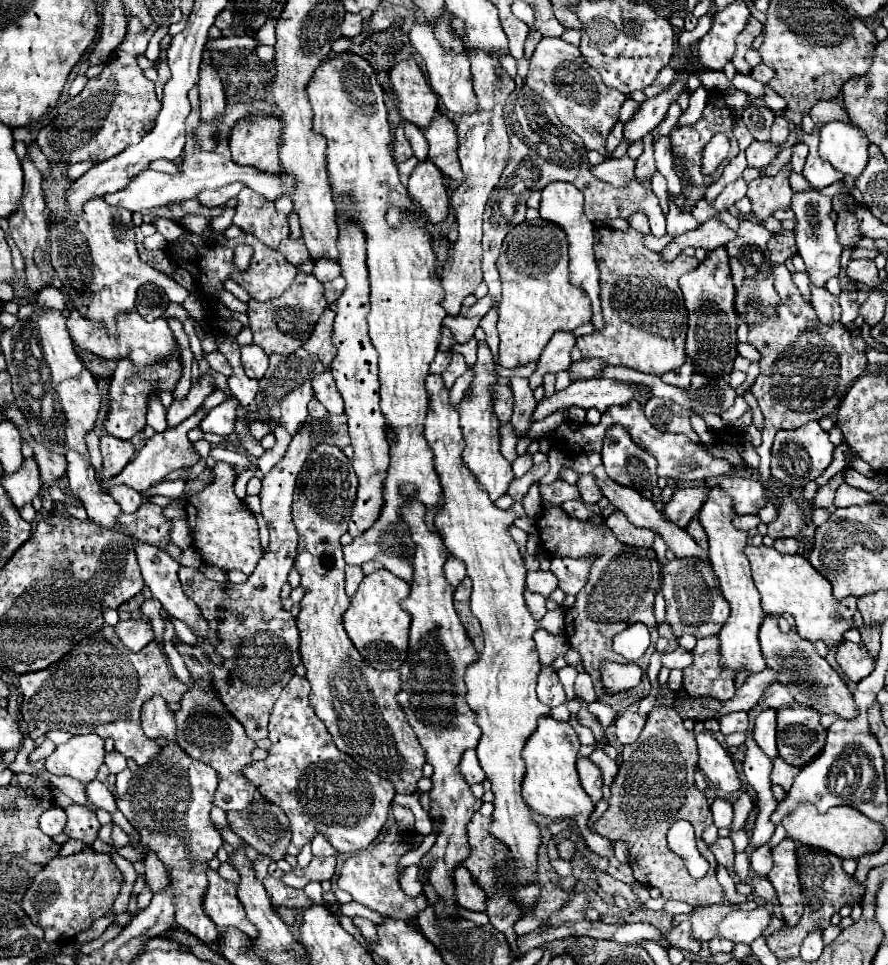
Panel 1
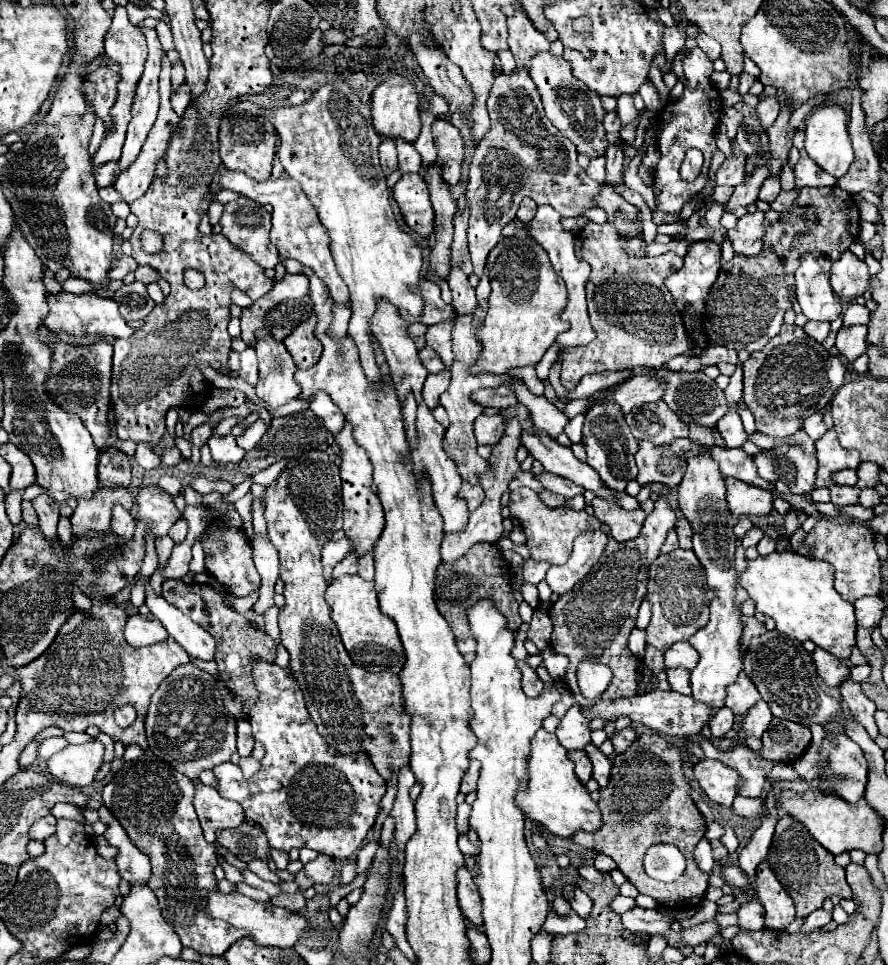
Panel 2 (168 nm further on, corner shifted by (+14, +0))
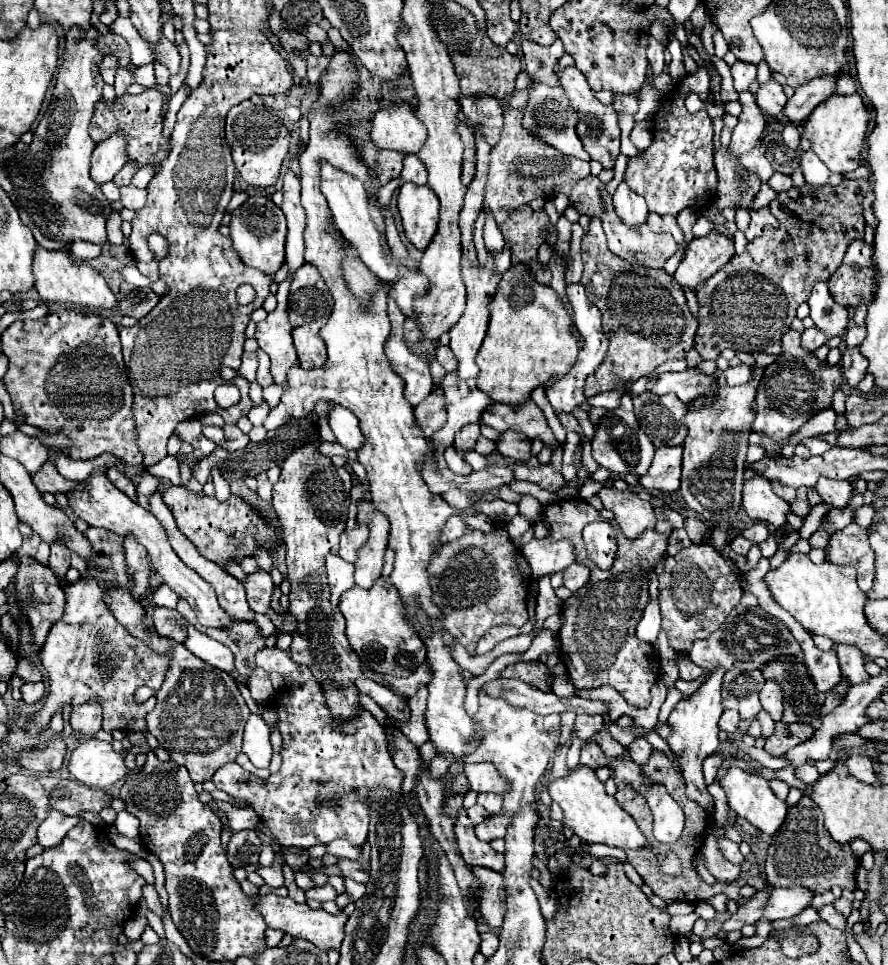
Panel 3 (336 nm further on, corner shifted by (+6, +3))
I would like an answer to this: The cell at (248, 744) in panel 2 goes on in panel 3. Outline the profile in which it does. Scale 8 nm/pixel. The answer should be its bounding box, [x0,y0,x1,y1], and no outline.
[242,714,272,768]

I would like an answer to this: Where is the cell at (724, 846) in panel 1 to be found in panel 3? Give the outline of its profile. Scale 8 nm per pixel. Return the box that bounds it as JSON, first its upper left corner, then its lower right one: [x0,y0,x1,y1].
[718,836,744,864]

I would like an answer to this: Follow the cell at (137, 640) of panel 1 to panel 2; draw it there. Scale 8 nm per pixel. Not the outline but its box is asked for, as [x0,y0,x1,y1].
[124,615,168,647]

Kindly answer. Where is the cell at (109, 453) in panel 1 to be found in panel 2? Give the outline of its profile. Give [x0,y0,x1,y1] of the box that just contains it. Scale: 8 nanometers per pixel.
[98,447,130,487]

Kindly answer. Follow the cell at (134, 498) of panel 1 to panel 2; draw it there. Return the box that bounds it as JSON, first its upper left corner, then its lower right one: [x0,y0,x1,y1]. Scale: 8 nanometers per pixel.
[112,505,134,539]

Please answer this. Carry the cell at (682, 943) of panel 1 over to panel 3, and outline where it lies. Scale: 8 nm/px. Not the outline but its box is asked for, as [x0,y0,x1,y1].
[722,884,772,932]

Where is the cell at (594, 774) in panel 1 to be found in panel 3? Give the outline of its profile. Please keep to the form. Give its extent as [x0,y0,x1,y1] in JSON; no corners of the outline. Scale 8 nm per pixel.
[580,742,608,770]

